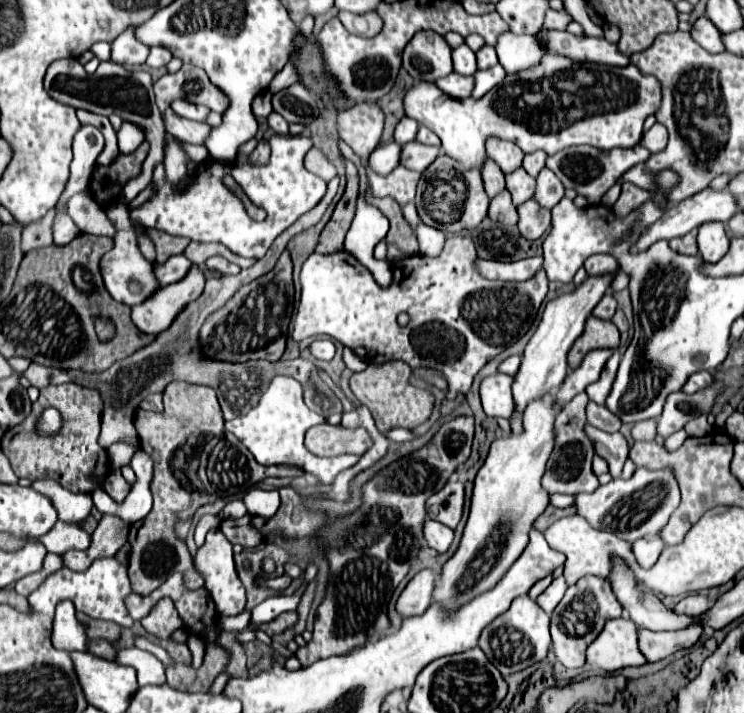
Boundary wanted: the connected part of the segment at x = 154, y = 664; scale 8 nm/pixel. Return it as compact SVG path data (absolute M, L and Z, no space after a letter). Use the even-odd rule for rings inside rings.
M137 647L117 649L117 663L131 665L137 669L139 685L163 685L165 683L165 665L151 653Z

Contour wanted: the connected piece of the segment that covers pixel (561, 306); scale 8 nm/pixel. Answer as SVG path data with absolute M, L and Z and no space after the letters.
M613 273L613 275L587 275L587 279L579 287L575 287L571 293L565 293L565 295L547 303L543 317L541 317L541 323L525 347L523 363L521 363L519 373L515 375L515 381L513 381L515 415L523 415L525 407L531 401L543 399L545 395L551 395L553 391L557 391L561 387L561 383L567 375L567 353L569 353L573 341L583 333L587 317L591 315L593 307L601 301L601 297L607 293L615 275L617 273Z

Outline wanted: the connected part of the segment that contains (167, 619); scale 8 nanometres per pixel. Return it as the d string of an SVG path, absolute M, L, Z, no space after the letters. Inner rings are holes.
M168 608L168 616L147 616L140 622L148 633L162 639L169 638L175 629L183 627L183 621L181 621L176 608L174 610Z

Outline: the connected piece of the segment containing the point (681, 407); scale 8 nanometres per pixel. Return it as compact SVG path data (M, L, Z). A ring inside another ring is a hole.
M713 383L705 391L699 391L693 395L687 395L683 391L671 393L663 405L661 417L657 419L657 435L669 437L671 433L683 429L683 425L689 419L693 419L701 413L711 413L715 397L721 389L723 387L719 383Z

